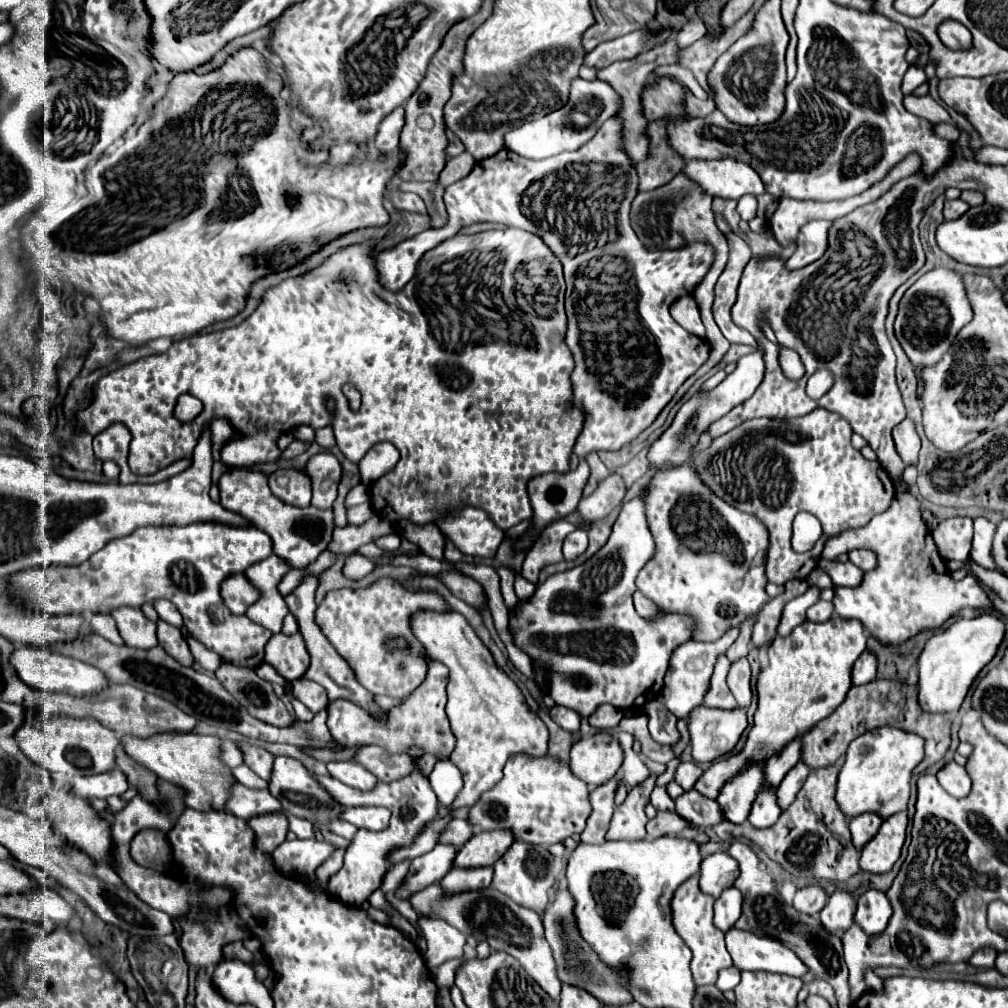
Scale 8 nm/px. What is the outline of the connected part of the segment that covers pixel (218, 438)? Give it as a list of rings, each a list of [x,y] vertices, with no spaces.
[[[216,419],[216,421],[210,425],[210,429],[212,429],[212,458],[214,461],[217,461],[219,460],[222,447],[225,445],[225,442],[230,439],[230,435],[234,433],[234,429],[232,429],[232,425],[230,425],[228,421],[224,421],[224,419]]]

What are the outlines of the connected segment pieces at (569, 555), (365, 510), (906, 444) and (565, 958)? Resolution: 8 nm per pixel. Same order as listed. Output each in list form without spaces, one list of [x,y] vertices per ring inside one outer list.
[[[576,529],[574,533],[570,533],[564,541],[564,559],[572,561],[578,555],[582,555],[588,547],[588,535],[584,529]]]
[[[370,503],[356,505],[356,507],[347,509],[347,518],[350,525],[362,525],[362,523],[366,523],[372,515],[374,515],[374,511],[372,511],[372,505],[370,505]]]
[[[910,419],[900,421],[894,431],[894,443],[896,443],[896,451],[902,457],[902,461],[906,465],[916,465],[918,461],[918,451],[920,451],[920,437],[916,433],[916,427]]]
[[[558,889],[554,893],[554,901],[546,907],[544,911],[544,929],[546,929],[546,941],[550,943],[554,961],[556,961],[556,973],[558,979],[562,983],[580,987],[584,991],[588,991],[590,995],[594,995],[602,1007],[618,1007],[618,1005],[626,1005],[632,1003],[634,997],[630,995],[626,983],[624,983],[624,975],[626,969],[610,969],[604,961],[598,959],[598,955],[592,951],[592,947],[582,939],[582,935],[578,933],[578,925],[576,925],[576,917],[574,917],[574,897],[570,895],[568,889]]]

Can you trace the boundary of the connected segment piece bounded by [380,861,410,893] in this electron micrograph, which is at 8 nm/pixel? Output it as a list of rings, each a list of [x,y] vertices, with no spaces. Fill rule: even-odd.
[[[402,861],[391,868],[384,876],[380,889],[384,892],[395,891],[409,870],[409,861]]]

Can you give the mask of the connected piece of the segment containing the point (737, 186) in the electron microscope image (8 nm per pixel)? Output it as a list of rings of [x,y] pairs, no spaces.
[[[714,159],[714,161],[688,161],[684,167],[686,175],[696,181],[712,197],[740,199],[746,193],[762,195],[764,185],[758,173],[736,159]]]

